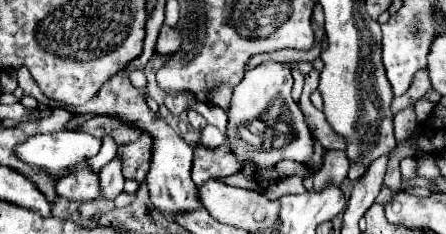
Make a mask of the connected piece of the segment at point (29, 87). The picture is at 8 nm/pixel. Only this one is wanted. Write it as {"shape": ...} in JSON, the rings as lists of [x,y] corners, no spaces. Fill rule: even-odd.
{"shape":[[[19,68],[19,70],[17,70],[17,78],[19,78],[19,86],[23,88],[23,92],[25,92],[25,94],[35,96],[35,98],[39,100],[39,103],[51,105],[52,100],[47,99],[47,97],[40,90],[37,82],[29,76],[29,72],[27,72],[25,68]]]}

